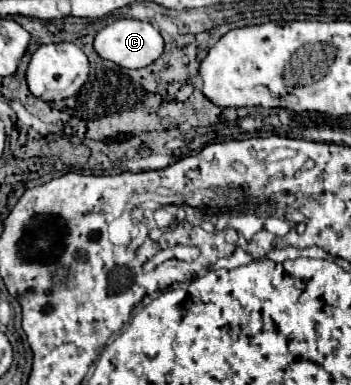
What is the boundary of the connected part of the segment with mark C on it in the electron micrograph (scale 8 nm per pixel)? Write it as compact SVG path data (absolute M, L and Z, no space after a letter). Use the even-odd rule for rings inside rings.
M117 19L117 21L109 23L107 27L103 27L101 31L97 31L93 49L97 51L97 55L101 59L107 59L119 67L141 69L141 67L151 65L155 59L159 59L159 55L163 53L163 37L161 37L159 29L155 25L151 25L149 21Z

